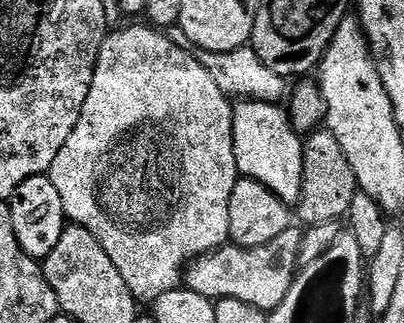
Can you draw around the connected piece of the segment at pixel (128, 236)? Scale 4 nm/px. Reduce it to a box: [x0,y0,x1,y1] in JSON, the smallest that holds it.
[50,23,240,303]

